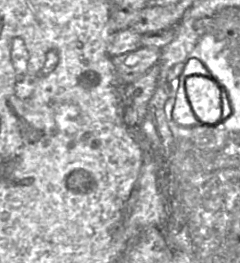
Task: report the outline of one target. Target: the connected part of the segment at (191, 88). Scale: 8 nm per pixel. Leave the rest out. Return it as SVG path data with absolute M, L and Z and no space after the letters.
M191 75L185 80L187 99L202 124L221 121L221 87L211 77Z

